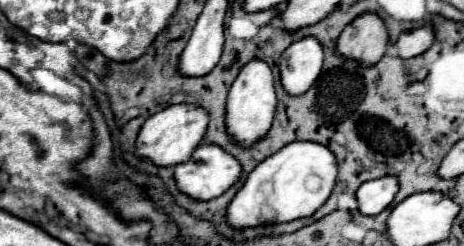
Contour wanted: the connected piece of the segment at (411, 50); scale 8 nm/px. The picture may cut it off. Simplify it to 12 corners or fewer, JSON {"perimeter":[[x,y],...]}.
{"perimeter":[[419,27],[399,35],[395,55],[411,59],[433,43],[433,29]]}

